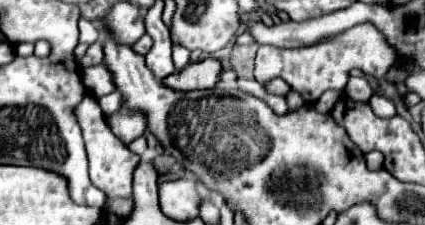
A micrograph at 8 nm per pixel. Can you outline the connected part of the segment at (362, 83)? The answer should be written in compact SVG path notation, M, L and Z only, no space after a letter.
M350 76L348 85L344 89L344 95L352 101L360 101L360 103L366 103L369 101L374 91L368 82L363 77Z

